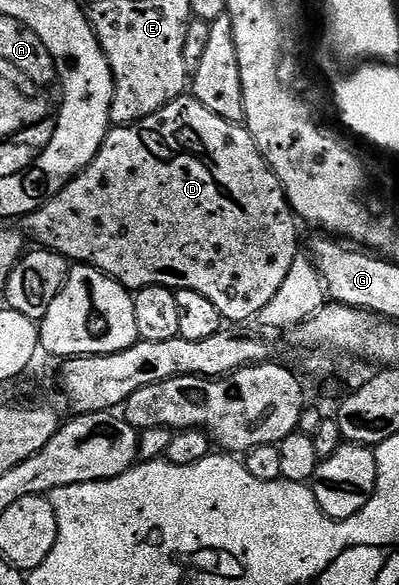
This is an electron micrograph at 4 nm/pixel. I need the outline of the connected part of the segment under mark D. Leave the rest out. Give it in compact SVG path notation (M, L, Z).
M190 93L180 95L169 105L141 121L112 126L91 164L84 167L74 179L68 179L66 185L51 200L38 207L32 215L26 216L25 223L28 227L26 230L29 235L31 230L31 235L39 242L36 244L40 248L55 251L72 264L95 267L128 289L169 287L175 291L201 293L201 297L209 297L209 301L217 305L217 313L221 313L224 320L231 322L232 319L235 323L243 323L246 319L254 320L261 309L265 309L265 305L273 301L277 289L281 289L285 276L289 274L289 265L293 265L296 255L301 251L300 224L295 212L291 210L287 190L283 188L271 166L263 160L263 154L257 149L246 126L243 123L225 121L225 117L217 117L217 113L205 109L205 105L201 105L201 101L197 101Z

